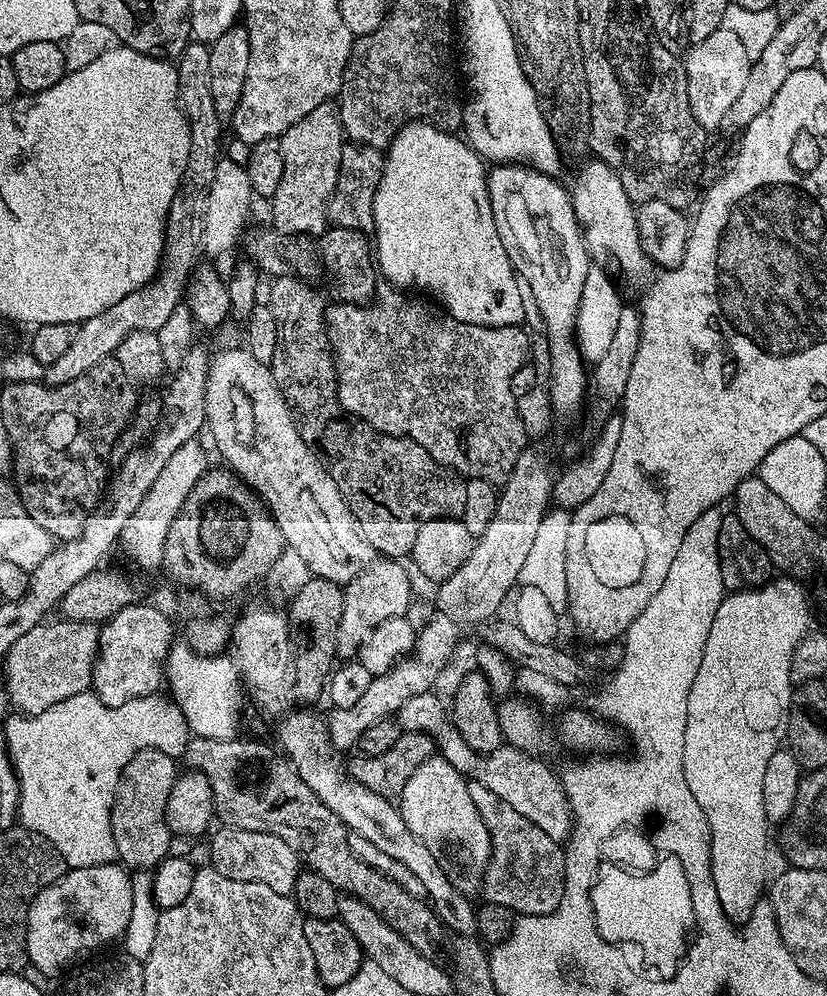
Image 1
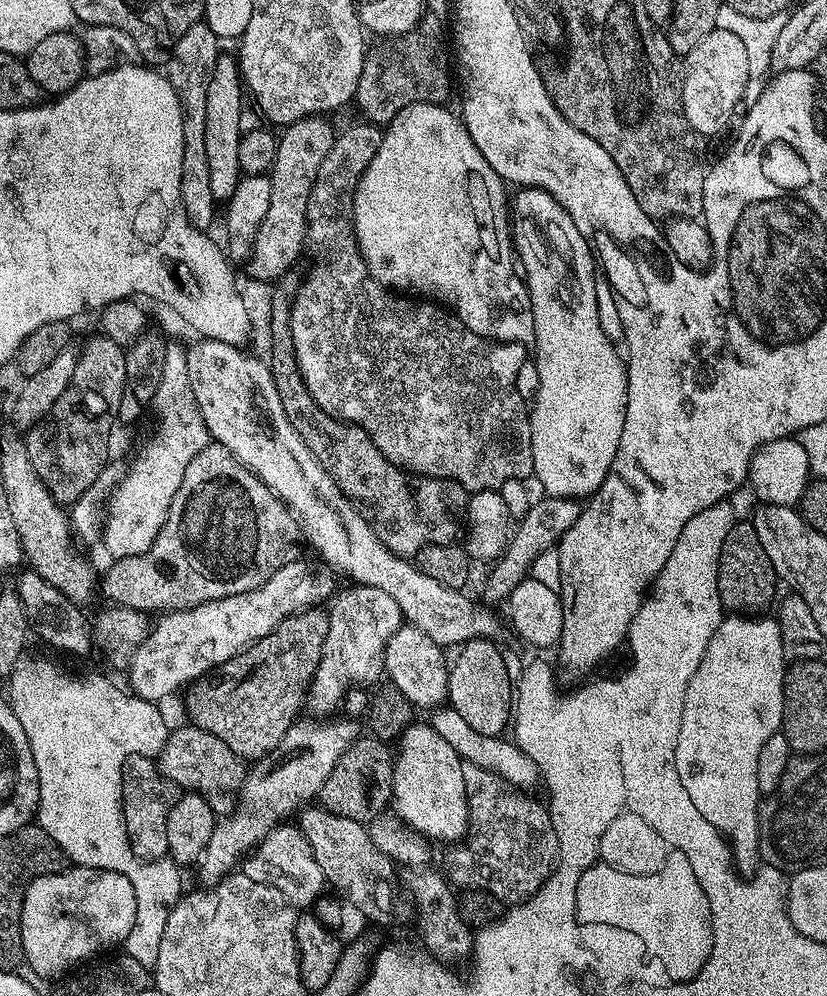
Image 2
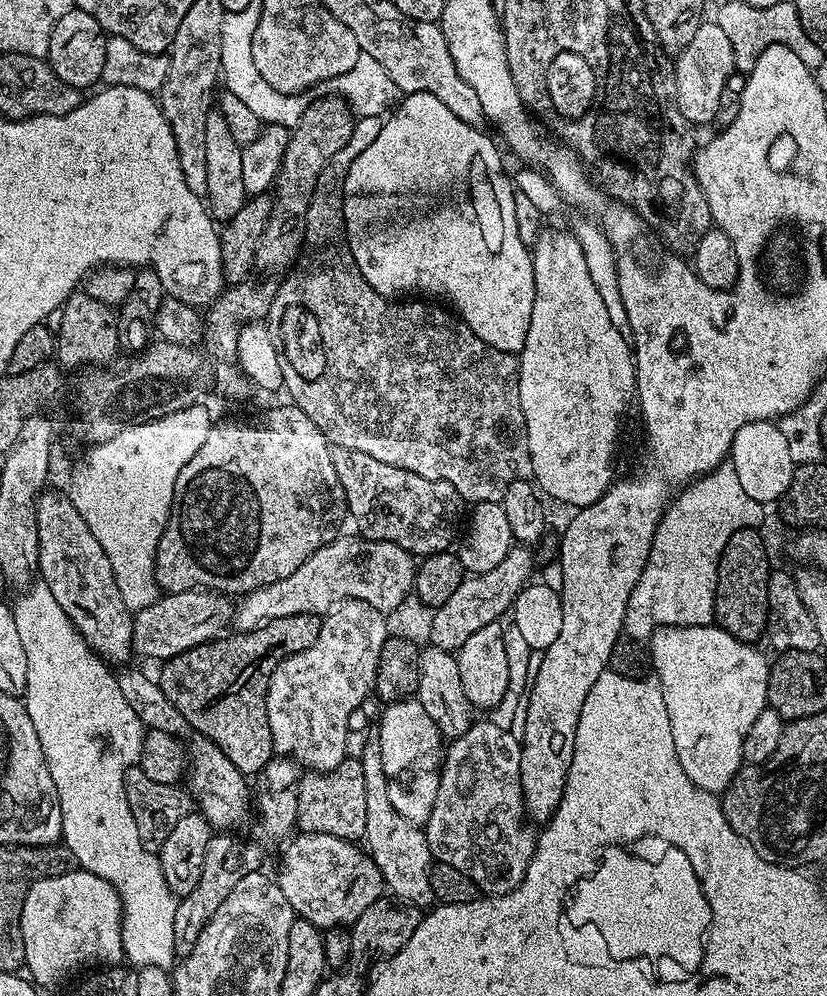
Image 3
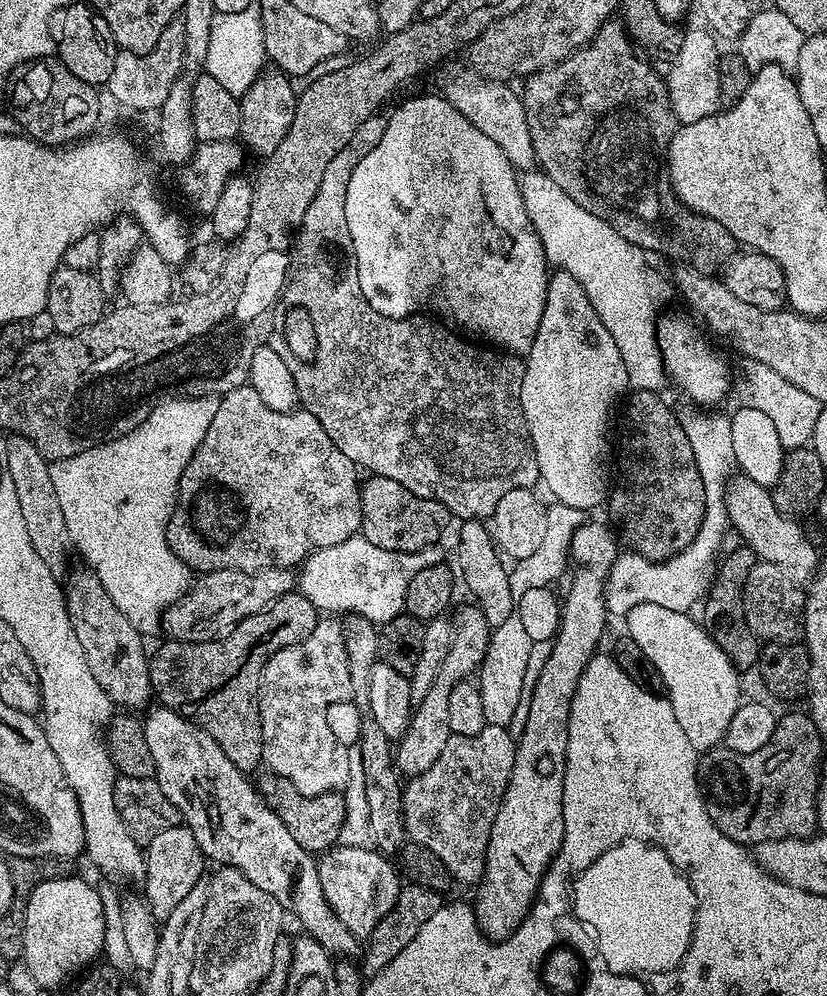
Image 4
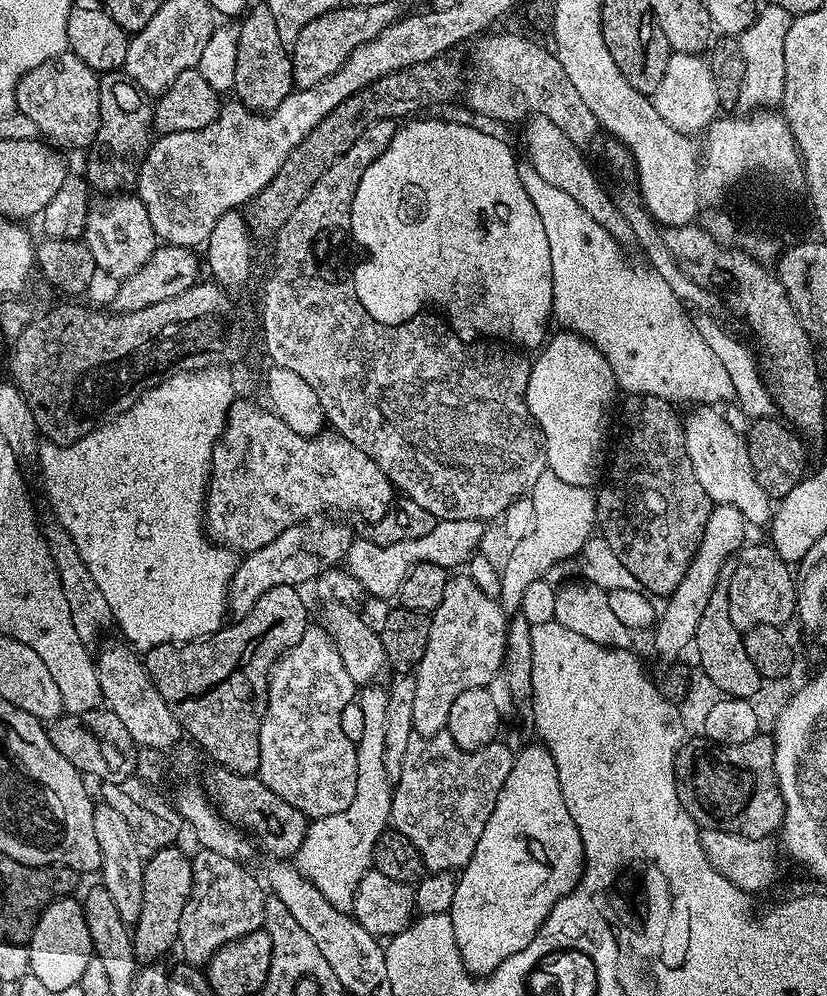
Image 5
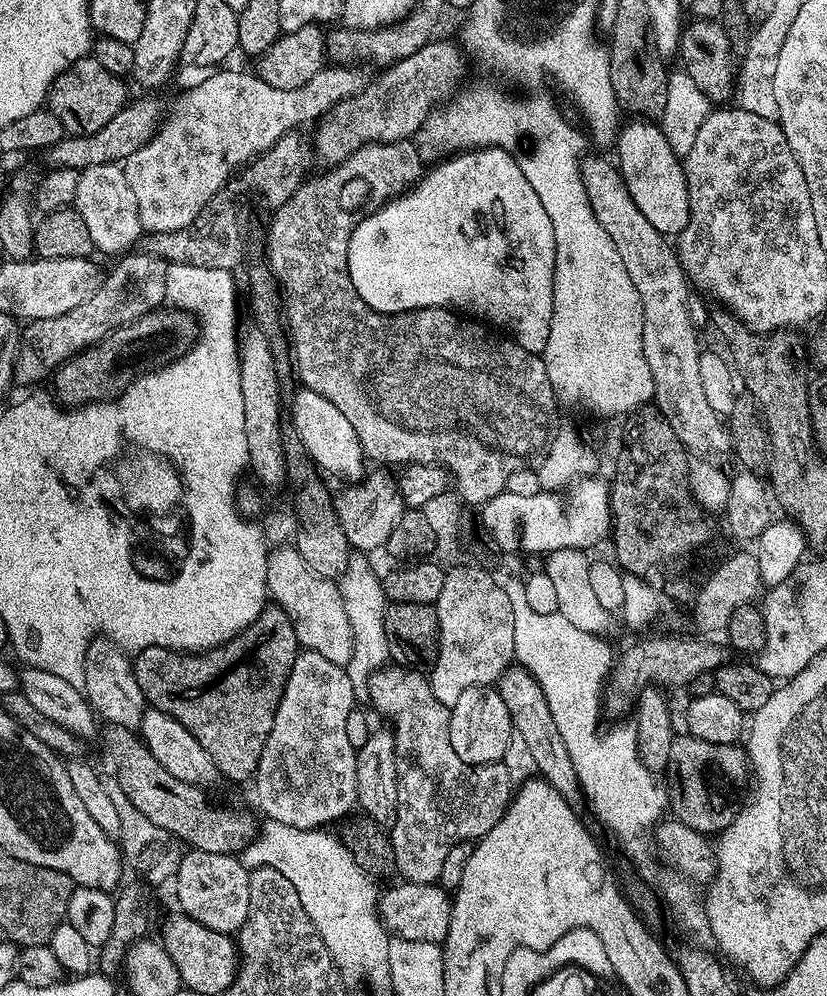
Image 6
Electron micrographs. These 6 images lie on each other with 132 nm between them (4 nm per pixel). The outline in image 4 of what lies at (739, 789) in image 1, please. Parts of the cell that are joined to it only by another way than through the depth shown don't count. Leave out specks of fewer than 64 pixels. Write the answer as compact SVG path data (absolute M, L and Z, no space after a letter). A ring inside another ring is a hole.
M648 598L644 604L636 604L629 610L626 635L638 642L639 649L652 663L653 673L658 678L660 675L674 718L678 718L678 726L682 726L682 734L686 734L697 753L703 754L723 741L730 720L740 709L741 673L718 647L711 633L690 617L688 612L654 606Z

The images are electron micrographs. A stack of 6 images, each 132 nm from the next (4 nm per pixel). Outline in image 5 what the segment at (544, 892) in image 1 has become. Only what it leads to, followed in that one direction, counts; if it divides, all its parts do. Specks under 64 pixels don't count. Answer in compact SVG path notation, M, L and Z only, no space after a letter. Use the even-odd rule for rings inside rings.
M447 730L427 737L423 744L424 749L420 756L409 755L402 766L398 783L392 789L390 824L395 831L414 842L429 873L452 872L470 862L474 846L478 846L478 838L482 838L482 830L486 830L486 822L490 822L490 814L494 814L494 802L498 802L498 794L502 790L502 782L506 782L506 774L510 774L514 752L513 749L504 748L500 752L500 760L483 760L480 752L462 751L454 738L450 738Z

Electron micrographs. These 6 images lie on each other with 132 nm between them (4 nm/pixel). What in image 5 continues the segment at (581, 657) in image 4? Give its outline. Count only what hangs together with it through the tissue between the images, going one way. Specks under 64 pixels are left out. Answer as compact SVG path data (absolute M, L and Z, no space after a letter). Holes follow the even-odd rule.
M535 743L528 744L521 752L515 753L510 774L506 774L506 782L502 782L498 802L494 802L494 814L490 814L490 822L486 822L486 830L482 830L482 838L478 838L478 846L474 846L474 854L470 858L470 862L466 862L458 872L454 902L450 913L454 926L454 938L458 942L458 950L462 954L464 968L480 978L487 976L489 972L498 970L500 963L506 958L510 958L510 954L518 954L518 950L526 950L526 946L530 946L530 942L536 937L536 931L542 926L542 922L550 914L550 910L554 910L556 903L576 888L576 883L580 881L580 876L584 873L582 838L578 834L578 826L574 826L574 818L570 818L570 810L566 810L566 802L562 798L562 790L558 782L558 766L554 766L552 751L543 743Z

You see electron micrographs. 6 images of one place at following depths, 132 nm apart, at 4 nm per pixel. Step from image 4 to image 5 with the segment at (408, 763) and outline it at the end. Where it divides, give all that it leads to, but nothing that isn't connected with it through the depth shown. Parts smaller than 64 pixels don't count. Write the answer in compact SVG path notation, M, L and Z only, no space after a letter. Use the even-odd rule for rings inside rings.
M468 575L449 577L442 601L430 616L426 654L414 670L412 726L419 737L436 736L445 731L455 698L465 690L485 688L497 679L506 655L507 617L499 601L478 588Z

